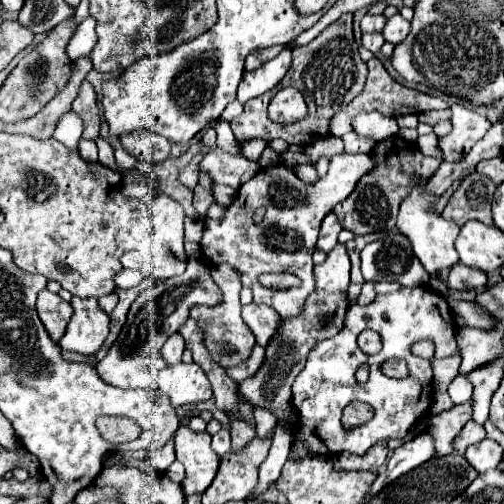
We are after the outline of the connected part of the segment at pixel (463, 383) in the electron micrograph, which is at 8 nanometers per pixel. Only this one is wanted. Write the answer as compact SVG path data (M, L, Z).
M459 375L459 377L455 377L453 383L449 385L449 397L451 397L451 401L453 401L455 405L465 403L465 401L469 401L469 399L473 397L473 385L471 385L463 375Z

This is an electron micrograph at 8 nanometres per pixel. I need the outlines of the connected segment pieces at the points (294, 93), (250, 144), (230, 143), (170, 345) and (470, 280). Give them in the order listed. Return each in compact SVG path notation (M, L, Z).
M285 87L269 103L269 119L275 123L301 121L305 113L307 113L305 97L301 97L301 93L295 87Z
M261 139L245 141L245 143L243 143L243 153L247 155L247 159L257 161L257 159L259 159L259 155L263 153L263 149L265 149L265 147L267 147L267 143L265 143L265 141L261 141Z
M213 121L211 125L215 125L215 129L217 129L217 145L221 145L221 149L229 149L229 153L237 153L239 141L235 139L229 123L217 123L217 121Z
M173 333L163 345L163 357L165 357L167 365L173 365L173 363L181 361L183 349L185 349L185 341L183 341L181 333Z
M461 263L453 265L453 269L449 269L447 275L447 285L453 289L477 289L483 291L487 285L487 275L473 269L473 267L465 267Z

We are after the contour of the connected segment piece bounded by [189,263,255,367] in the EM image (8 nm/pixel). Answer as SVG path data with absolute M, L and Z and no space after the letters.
M222 263L221 265L213 266L211 276L214 282L222 290L224 301L219 307L203 307L203 309L191 309L189 315L193 319L199 321L199 325L203 325L205 329L205 347L209 349L211 357L225 367L235 367L239 363L245 363L255 347L255 337L251 333L251 329L245 325L245 321L241 319L241 303L239 303L239 293L242 290L242 283L237 271L230 265Z

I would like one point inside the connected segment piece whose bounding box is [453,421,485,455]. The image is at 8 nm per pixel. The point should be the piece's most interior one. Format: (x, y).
(472, 433)

